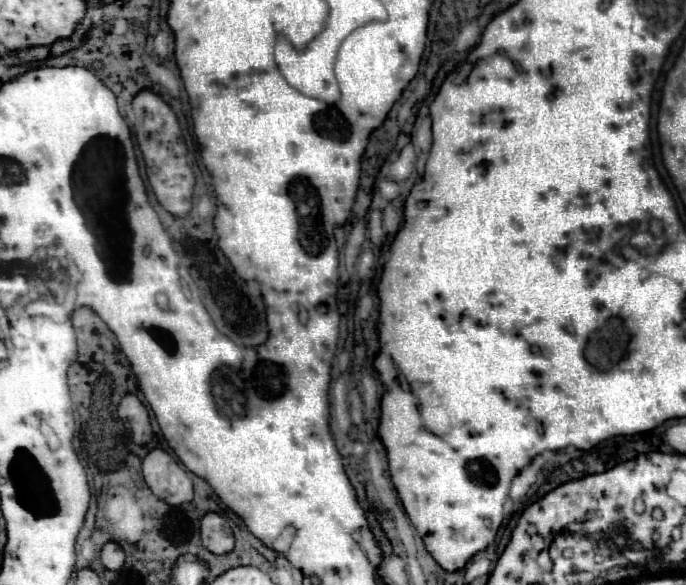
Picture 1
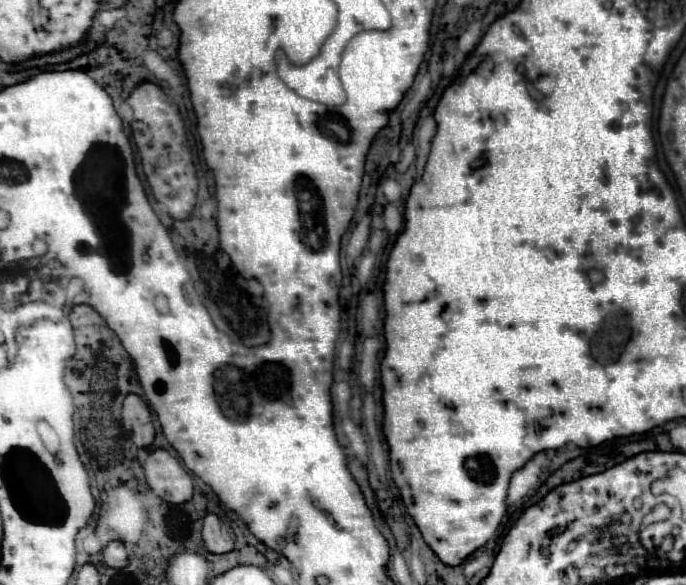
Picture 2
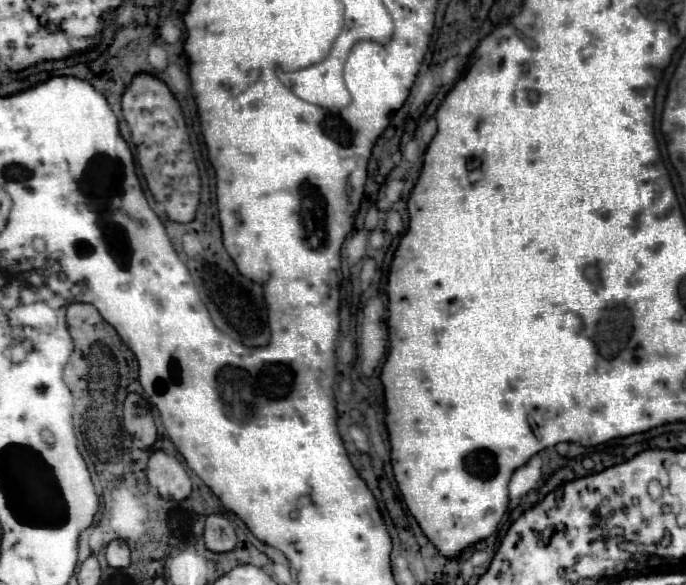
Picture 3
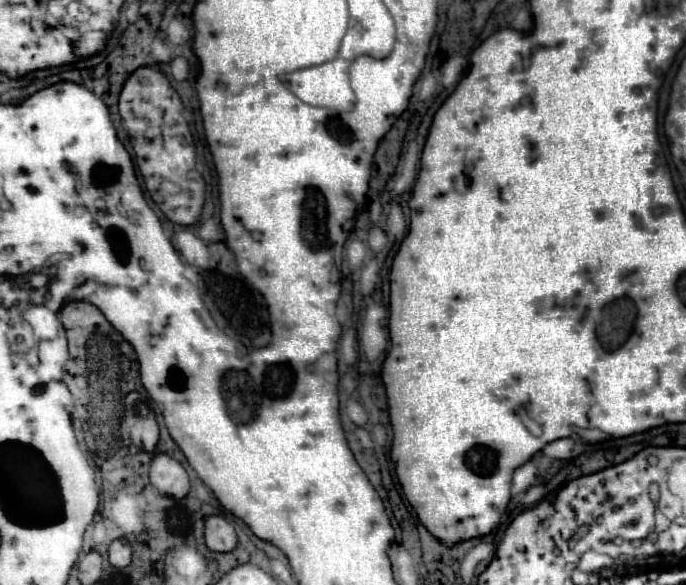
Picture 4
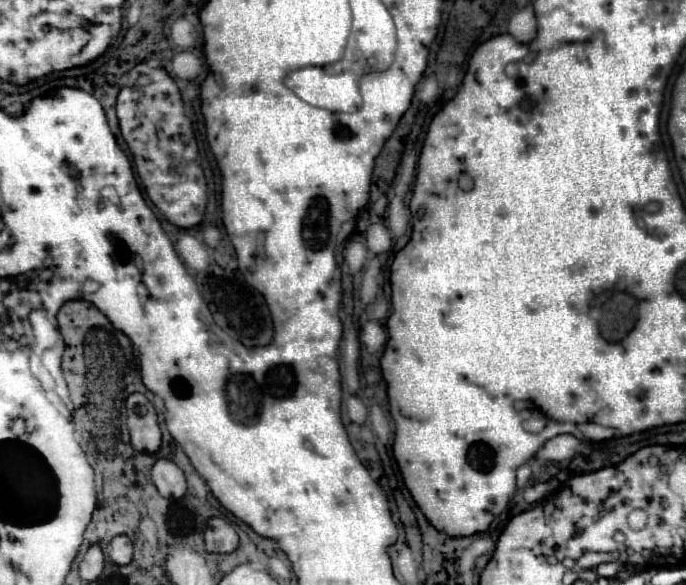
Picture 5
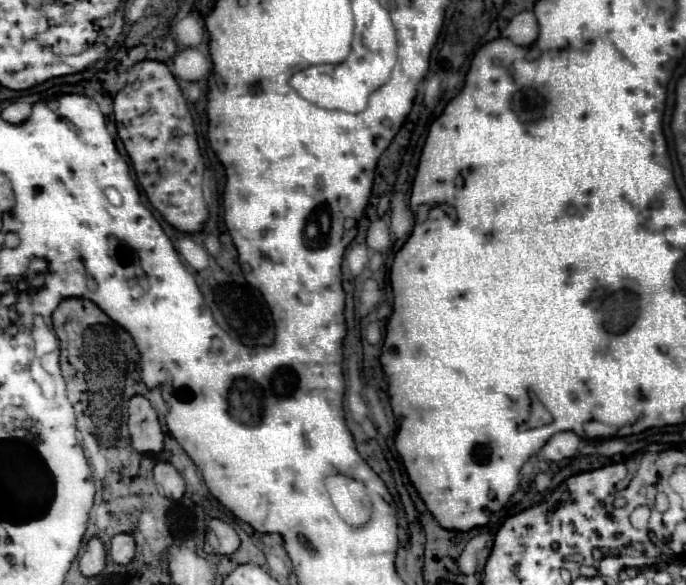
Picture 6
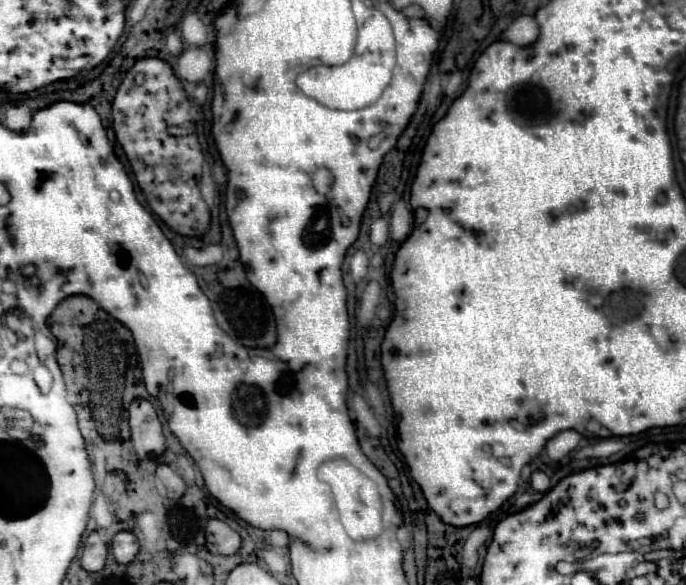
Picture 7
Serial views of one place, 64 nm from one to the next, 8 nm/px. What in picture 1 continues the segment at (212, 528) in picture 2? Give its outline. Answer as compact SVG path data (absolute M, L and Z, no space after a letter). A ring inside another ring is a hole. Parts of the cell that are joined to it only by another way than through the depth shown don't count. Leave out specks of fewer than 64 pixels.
M208 512L202 518L200 534L204 548L208 548L212 554L228 554L234 548L234 536L230 528L224 524L224 518L214 512Z

